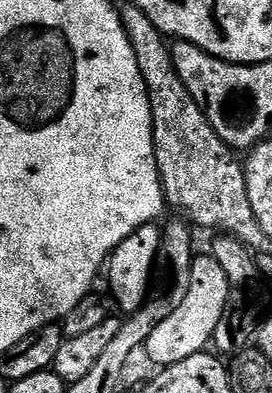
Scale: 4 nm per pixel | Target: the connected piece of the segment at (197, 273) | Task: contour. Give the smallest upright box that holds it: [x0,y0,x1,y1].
[143,256,232,368]

